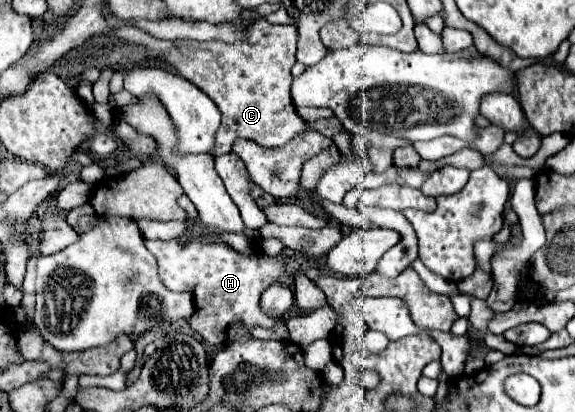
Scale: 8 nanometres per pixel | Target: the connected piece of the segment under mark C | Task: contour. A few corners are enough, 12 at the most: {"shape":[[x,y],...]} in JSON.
{"shape":[[259,19],[241,43],[177,41],[163,57],[239,137],[281,147],[297,29]]}

